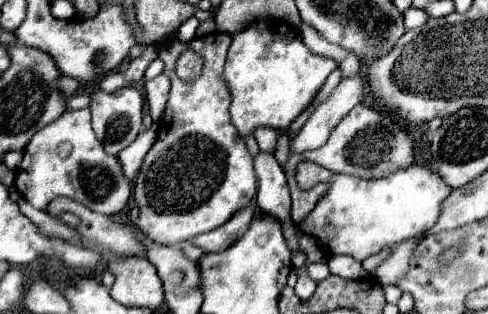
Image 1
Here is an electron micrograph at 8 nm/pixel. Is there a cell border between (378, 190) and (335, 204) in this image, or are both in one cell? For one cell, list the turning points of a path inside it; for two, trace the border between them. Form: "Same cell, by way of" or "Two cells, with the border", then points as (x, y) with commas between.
Same cell, by way of (358, 200)

